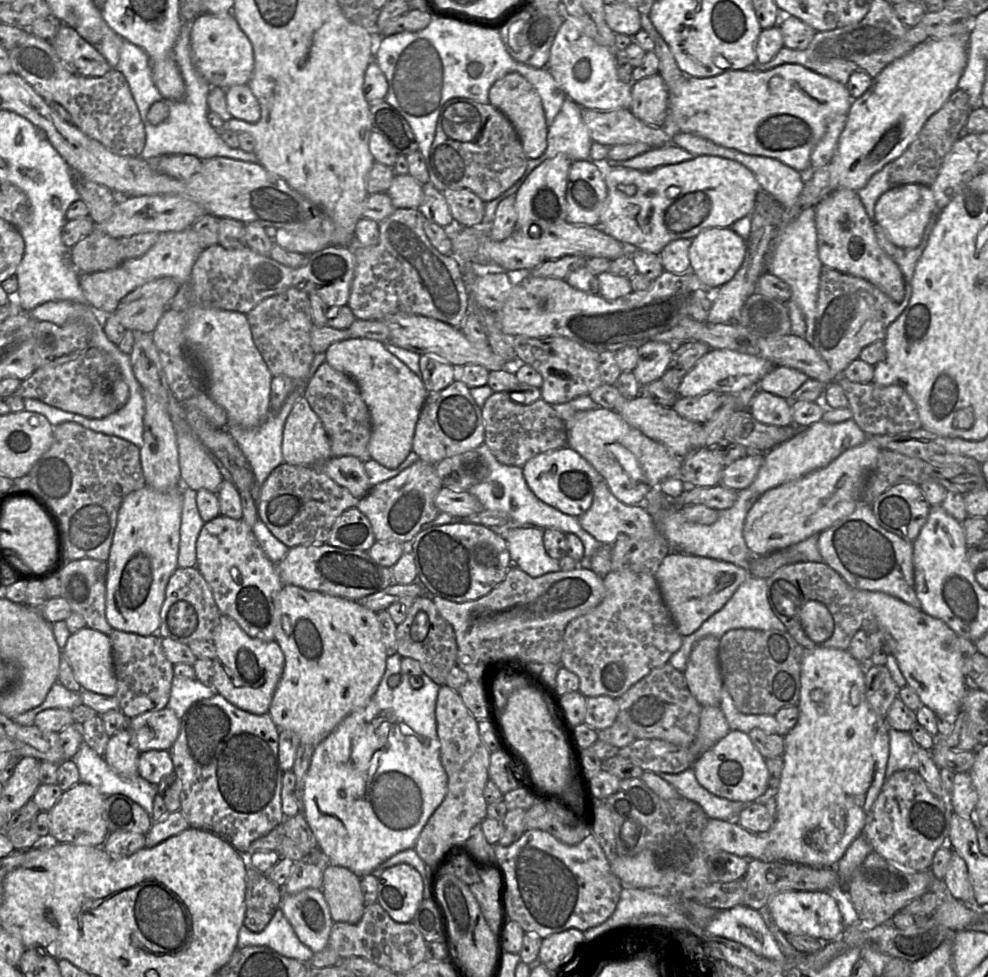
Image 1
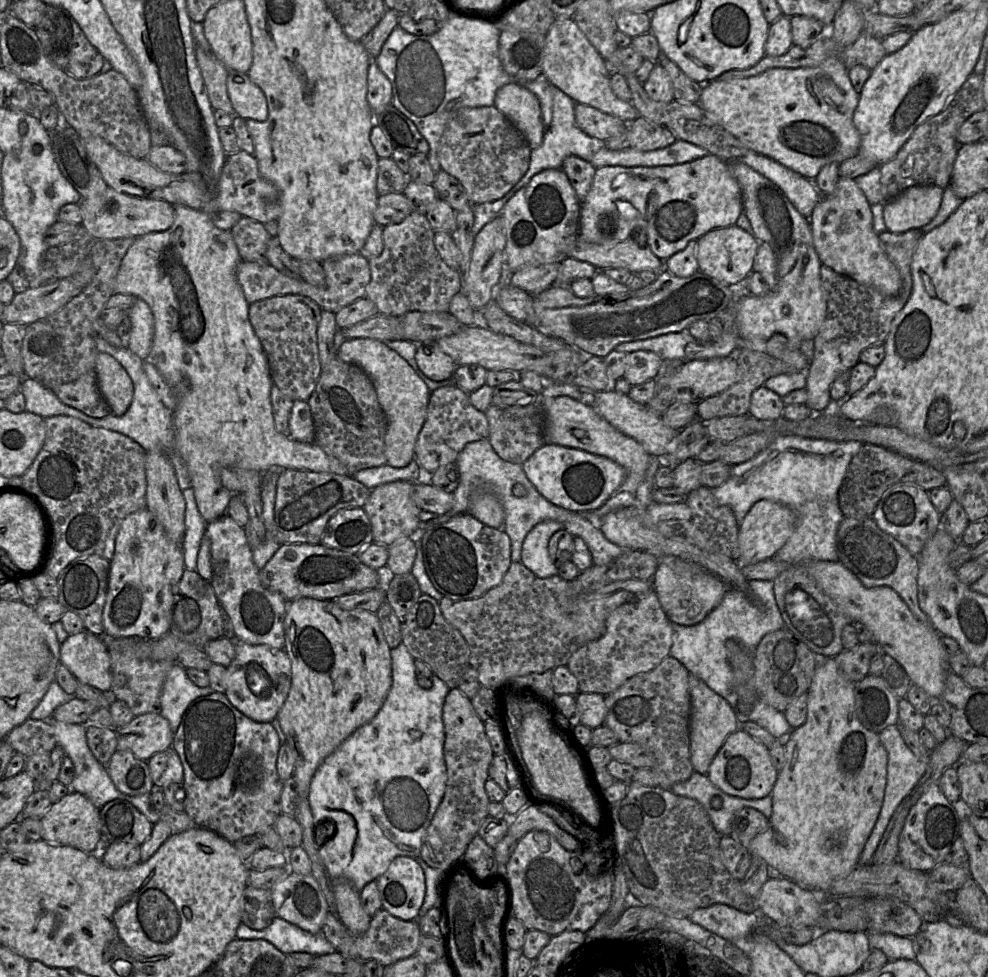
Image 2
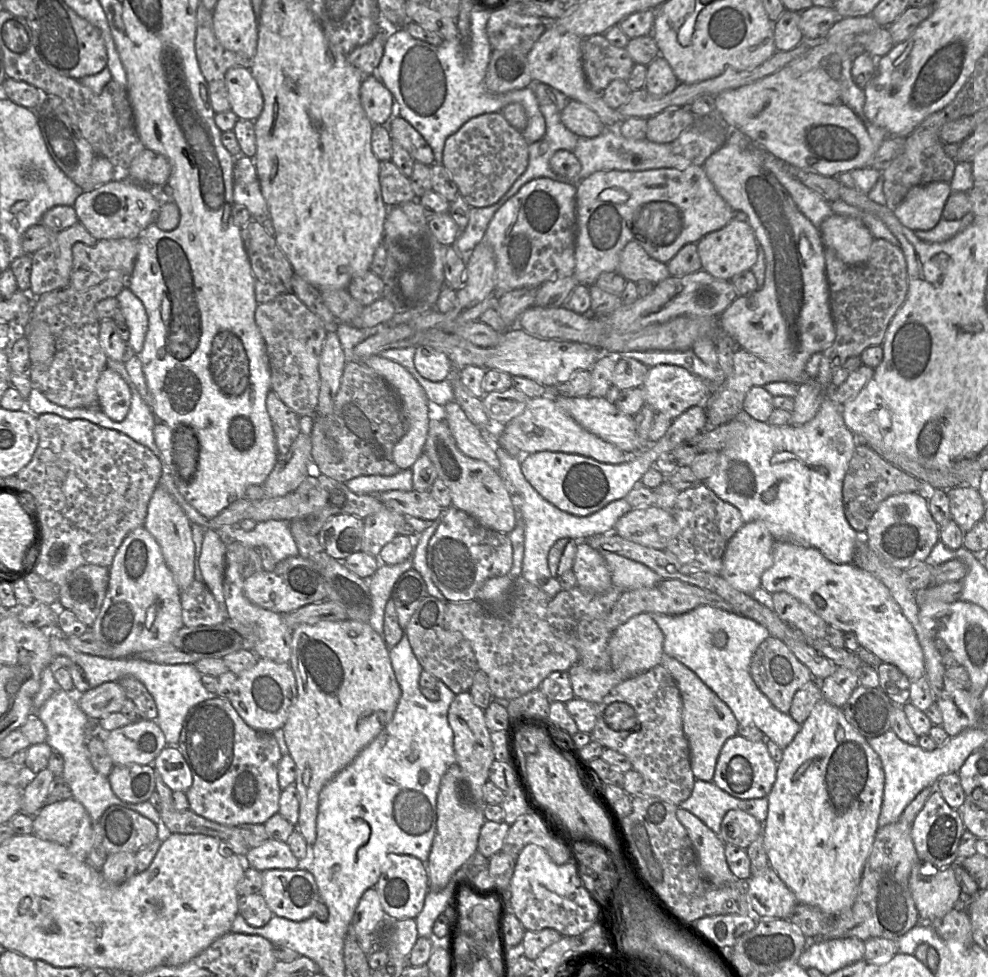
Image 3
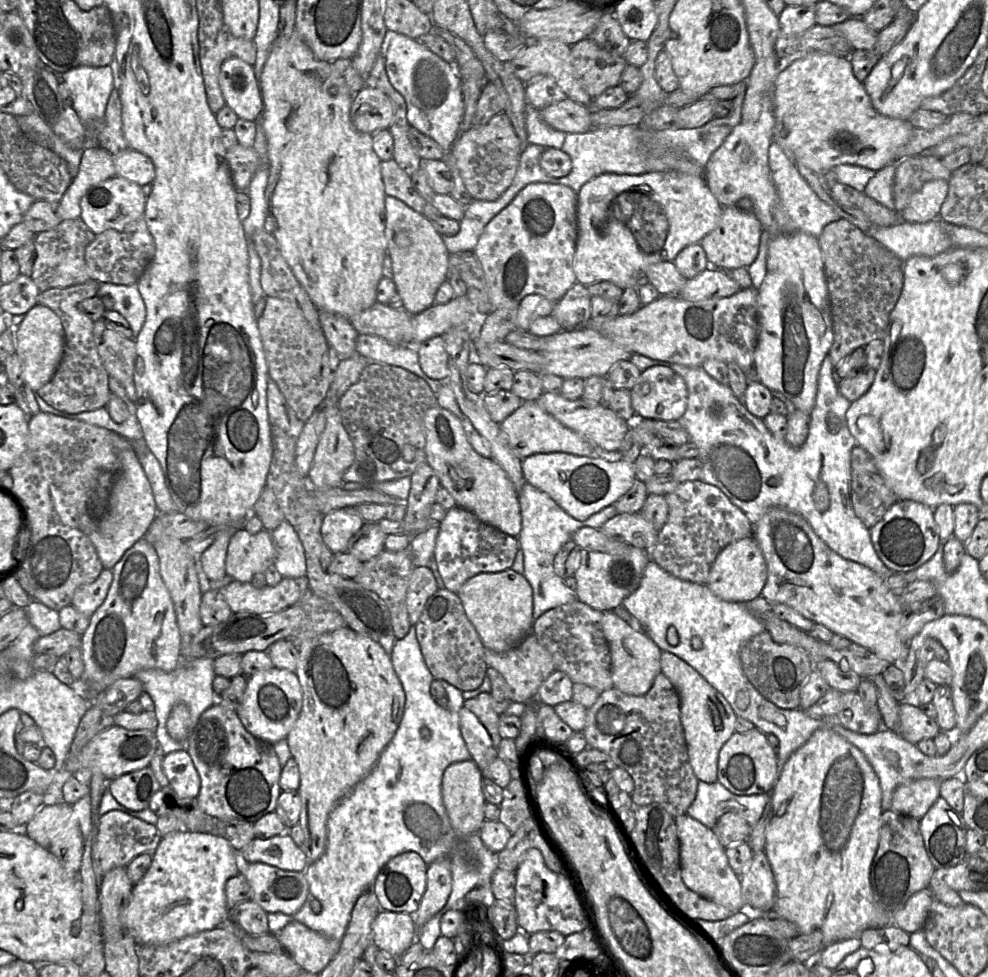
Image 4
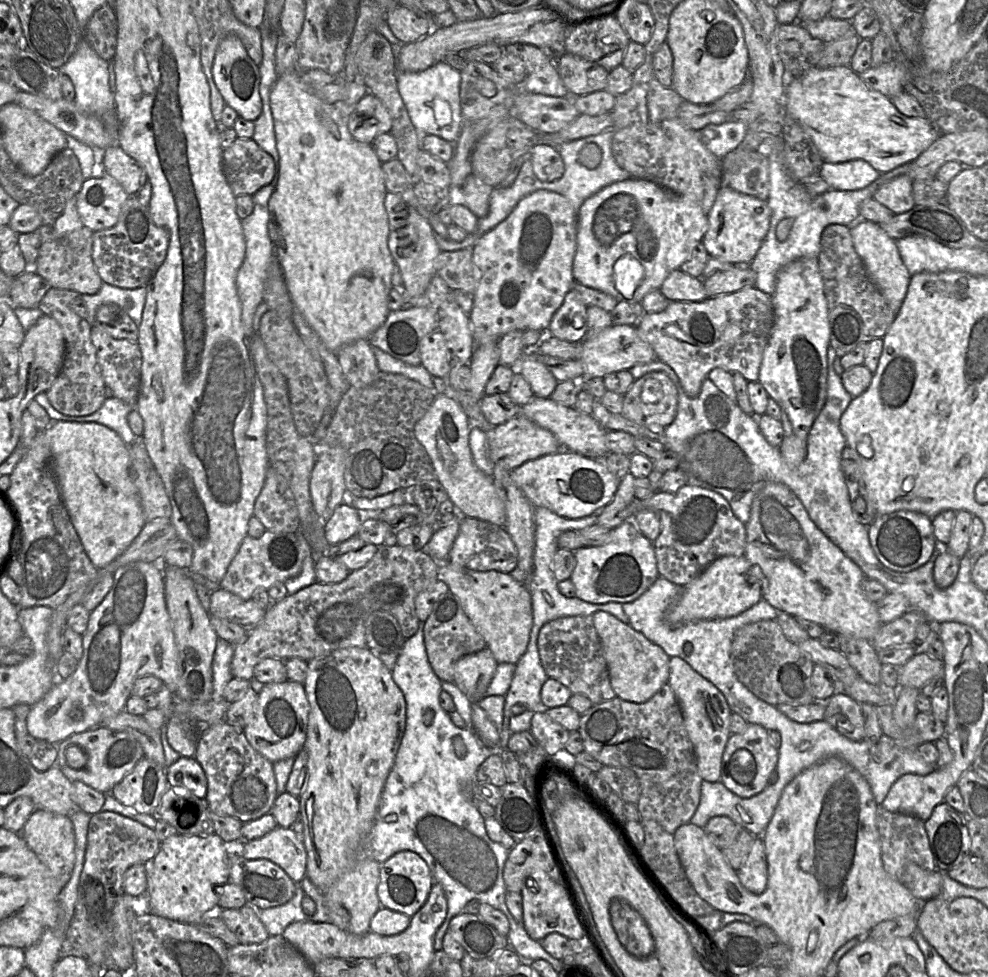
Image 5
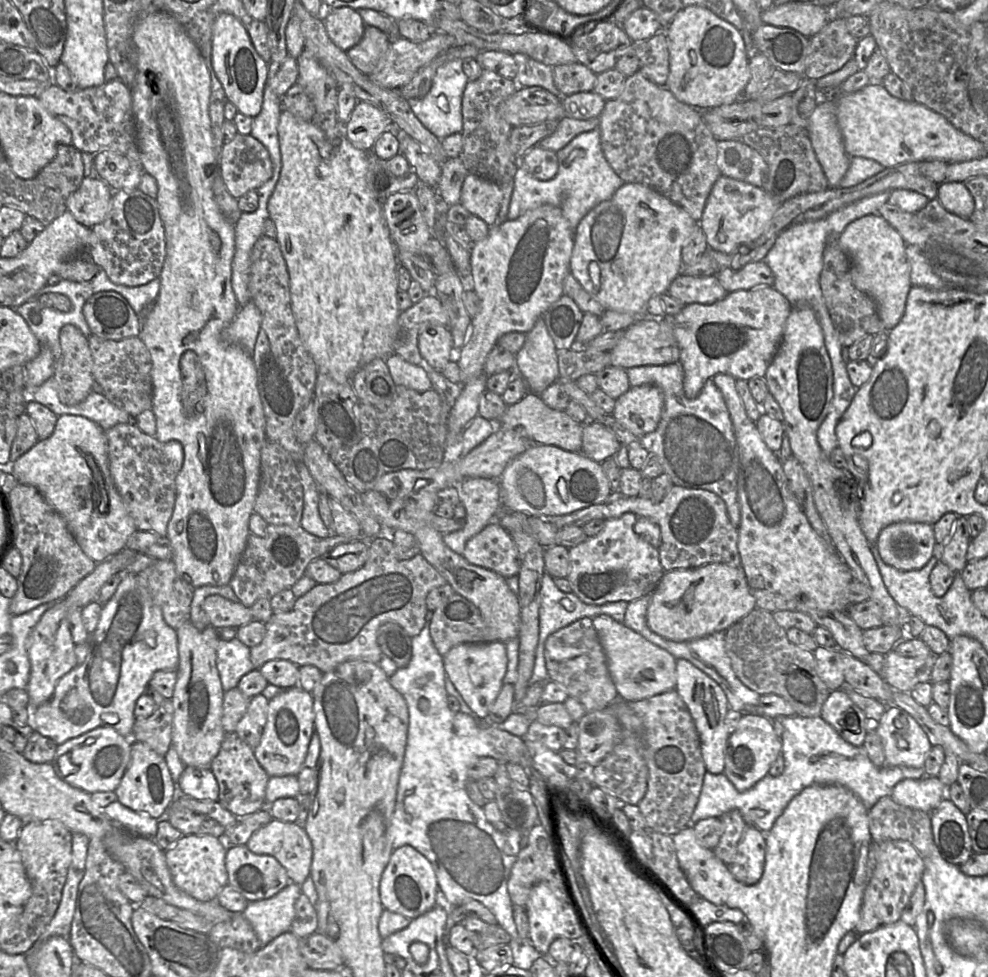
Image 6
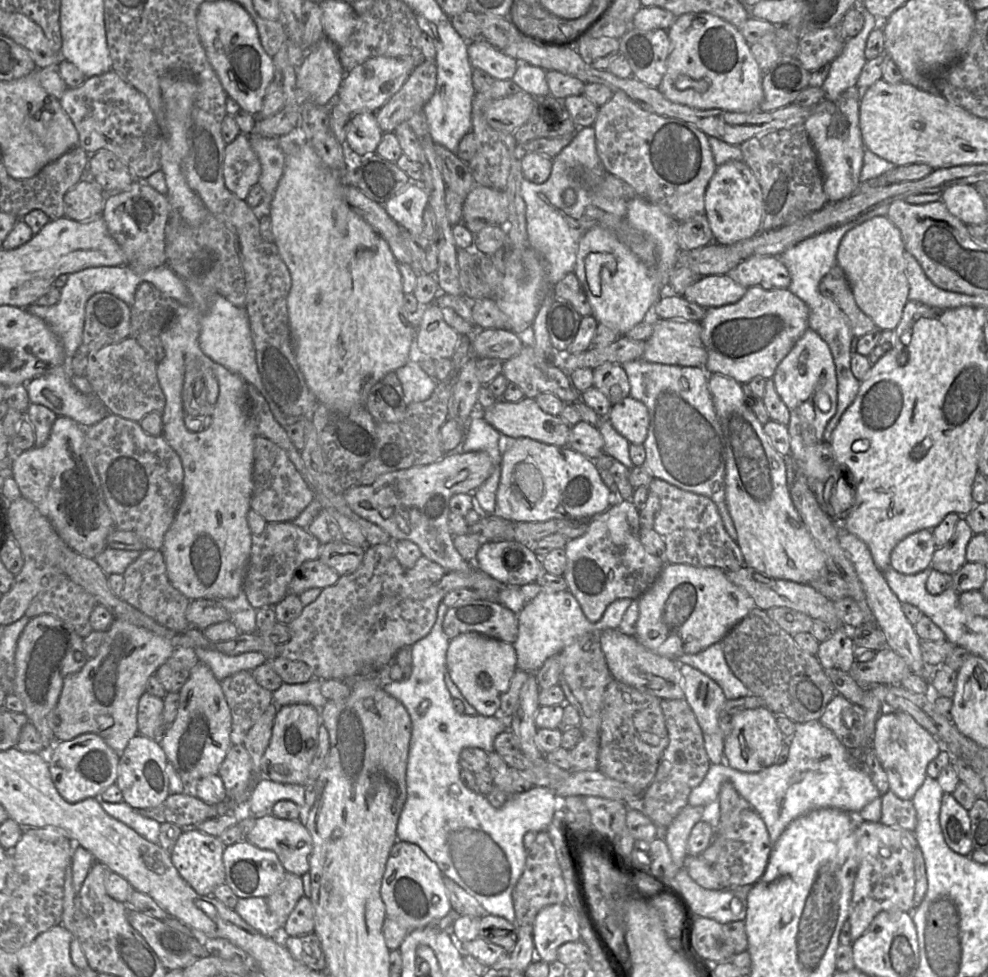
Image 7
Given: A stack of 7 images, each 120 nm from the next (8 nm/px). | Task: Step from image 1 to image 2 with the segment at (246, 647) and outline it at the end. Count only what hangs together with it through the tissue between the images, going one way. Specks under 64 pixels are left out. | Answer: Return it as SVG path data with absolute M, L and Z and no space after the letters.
M234 639L236 656L226 672L225 696L250 719L272 723L284 705L291 688L291 661L284 649L253 645Z

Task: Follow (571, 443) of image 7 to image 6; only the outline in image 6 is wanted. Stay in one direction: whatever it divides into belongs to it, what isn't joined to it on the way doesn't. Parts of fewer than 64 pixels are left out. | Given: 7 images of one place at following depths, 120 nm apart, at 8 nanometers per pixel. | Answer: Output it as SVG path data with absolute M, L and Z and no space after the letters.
M587 421L583 425L581 453L595 462L602 463L613 457L621 443L600 423Z

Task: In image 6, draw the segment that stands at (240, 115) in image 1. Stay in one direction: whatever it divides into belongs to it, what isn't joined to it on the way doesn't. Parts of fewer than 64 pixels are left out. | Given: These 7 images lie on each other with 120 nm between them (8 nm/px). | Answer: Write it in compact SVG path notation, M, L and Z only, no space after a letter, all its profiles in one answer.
M222 13L214 22L212 63L228 101L233 103L240 113L252 118L257 117L262 109L269 64L255 49L243 23L231 14Z

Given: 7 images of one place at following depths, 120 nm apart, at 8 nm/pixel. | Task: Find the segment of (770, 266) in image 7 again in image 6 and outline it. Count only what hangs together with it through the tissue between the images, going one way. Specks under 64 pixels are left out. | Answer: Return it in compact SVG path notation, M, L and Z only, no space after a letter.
M763 260L748 263L740 269L720 270L716 276L728 293L762 286L773 287L775 279L772 270Z

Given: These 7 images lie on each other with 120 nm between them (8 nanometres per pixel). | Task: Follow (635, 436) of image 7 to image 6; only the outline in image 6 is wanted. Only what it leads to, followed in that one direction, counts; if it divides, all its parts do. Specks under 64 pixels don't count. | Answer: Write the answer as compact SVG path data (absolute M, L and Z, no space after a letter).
M635 386L616 399L612 416L620 426L641 439L648 449L648 439L658 426L662 408L663 394L658 387Z

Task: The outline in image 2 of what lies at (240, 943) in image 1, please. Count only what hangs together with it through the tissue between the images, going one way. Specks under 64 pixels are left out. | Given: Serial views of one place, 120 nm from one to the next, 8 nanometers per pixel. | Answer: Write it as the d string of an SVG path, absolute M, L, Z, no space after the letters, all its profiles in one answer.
M275 916L272 923L263 930L253 930L240 923L236 930L236 938L241 940L263 939L284 954L305 952L313 956L320 956L336 951L322 933L311 934L278 916Z

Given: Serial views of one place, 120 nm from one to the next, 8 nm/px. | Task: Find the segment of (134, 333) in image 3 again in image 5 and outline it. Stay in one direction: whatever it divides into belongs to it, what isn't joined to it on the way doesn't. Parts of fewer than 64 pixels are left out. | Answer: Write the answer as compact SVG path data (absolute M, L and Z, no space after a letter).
M103 282L98 293L93 295L80 294L79 298L83 300L87 308L85 320L87 320L91 326L94 324L97 309L103 304L113 303L121 307L139 327L142 321L146 295L146 287L125 289Z

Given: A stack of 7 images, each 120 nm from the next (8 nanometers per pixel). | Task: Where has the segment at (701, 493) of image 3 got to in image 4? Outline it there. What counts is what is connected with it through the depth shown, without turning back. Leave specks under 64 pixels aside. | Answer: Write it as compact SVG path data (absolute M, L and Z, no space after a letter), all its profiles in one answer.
M699 479L687 481L679 484L673 492L664 497L668 504L668 517L658 531L657 541L650 550L650 559L676 578L705 584L718 554L730 543L753 536L753 525L744 512L732 504L728 497L714 485Z

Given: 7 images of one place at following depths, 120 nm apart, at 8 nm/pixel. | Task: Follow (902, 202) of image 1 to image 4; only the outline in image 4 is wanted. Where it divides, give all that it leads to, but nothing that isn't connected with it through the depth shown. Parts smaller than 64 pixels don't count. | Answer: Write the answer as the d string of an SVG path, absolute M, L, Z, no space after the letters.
M931 180L914 193L908 205L900 212L900 219L909 223L925 223L939 216L947 197L949 183L946 180Z

